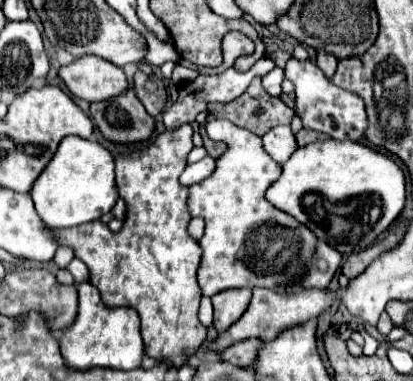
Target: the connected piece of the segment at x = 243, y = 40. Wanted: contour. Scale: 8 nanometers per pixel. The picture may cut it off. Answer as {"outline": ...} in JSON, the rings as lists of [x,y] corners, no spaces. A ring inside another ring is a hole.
{"outline":[[[229,31],[223,39],[223,63],[219,67],[197,67],[197,65],[183,59],[179,61],[179,64],[198,70],[203,75],[214,75],[229,69],[237,57],[249,55],[249,53],[253,53],[253,41],[247,35],[243,35],[241,31]]]}

